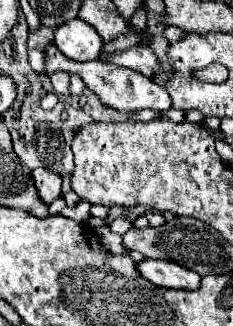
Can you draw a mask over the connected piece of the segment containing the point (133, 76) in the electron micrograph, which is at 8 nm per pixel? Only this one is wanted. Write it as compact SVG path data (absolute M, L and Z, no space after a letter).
M49 43L45 47L43 55L45 55L45 69L43 69L45 75L51 75L55 71L77 73L83 79L83 83L101 99L101 103L107 105L107 107L111 107L111 109L117 109L117 111L139 111L139 109L167 111L167 109L171 109L169 93L163 87L159 87L155 81L151 81L149 77L145 77L141 73L129 71L129 69L123 69L123 67L117 67L117 65L111 65L111 63L99 63L99 59L89 61L89 63L73 61L69 57L65 57L55 47L55 43Z

